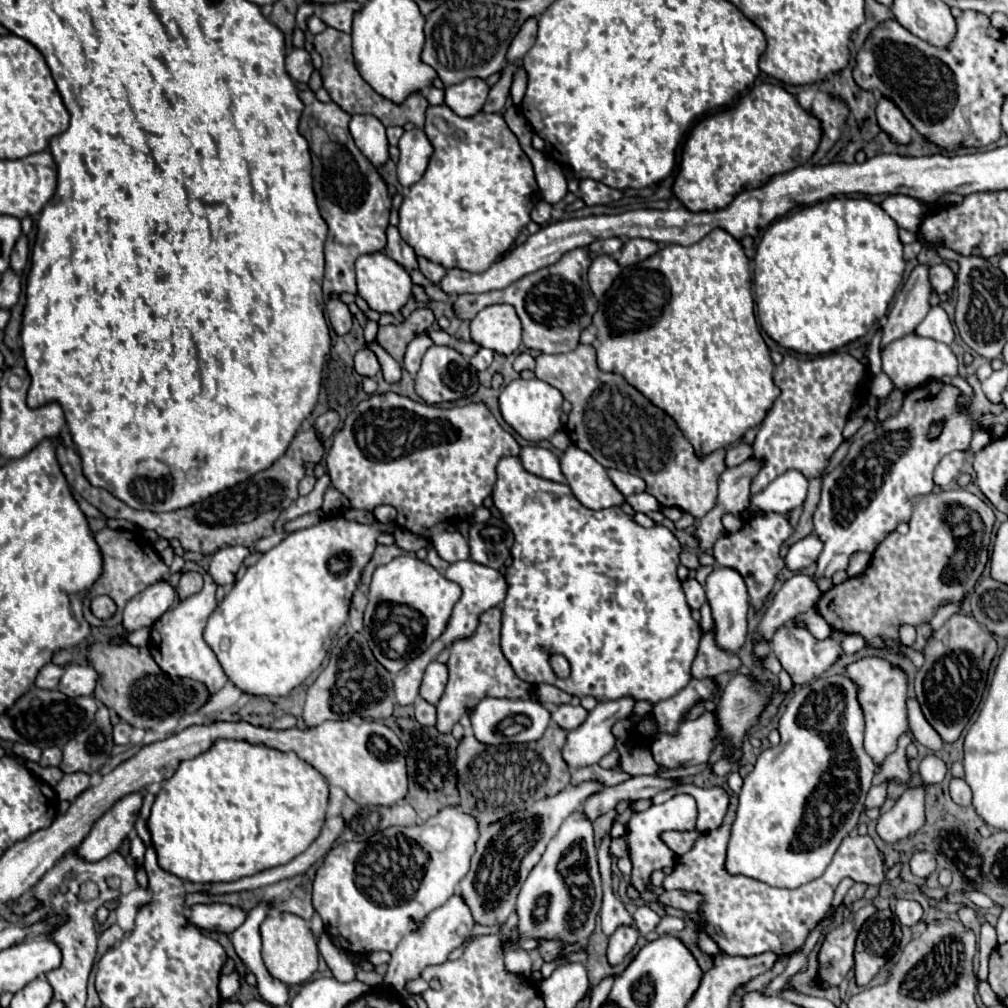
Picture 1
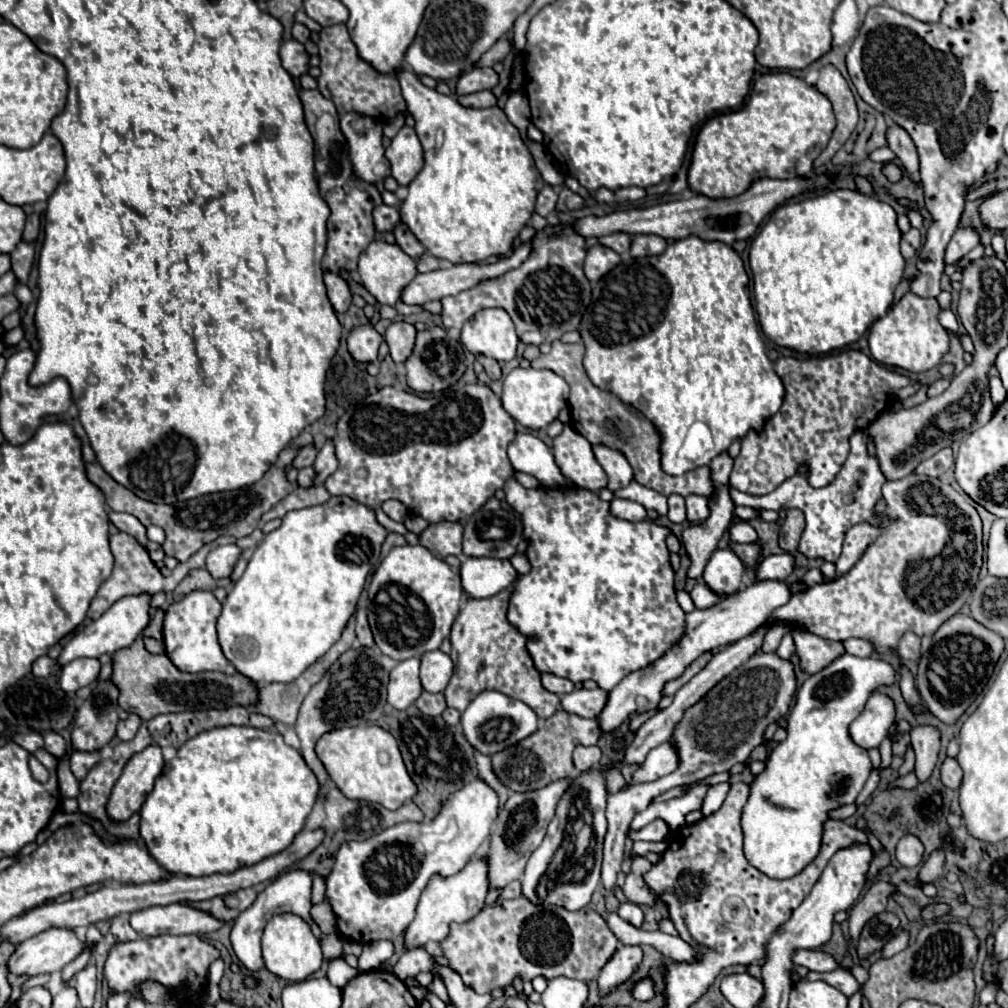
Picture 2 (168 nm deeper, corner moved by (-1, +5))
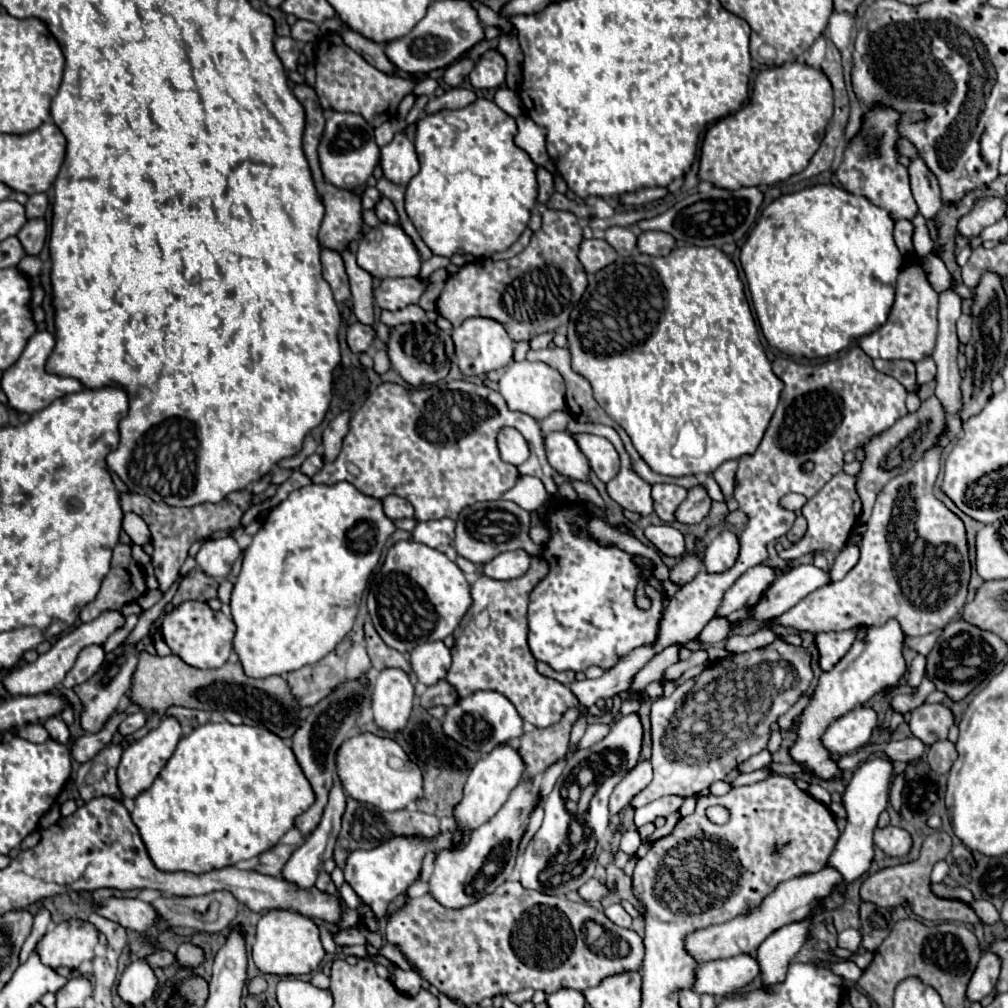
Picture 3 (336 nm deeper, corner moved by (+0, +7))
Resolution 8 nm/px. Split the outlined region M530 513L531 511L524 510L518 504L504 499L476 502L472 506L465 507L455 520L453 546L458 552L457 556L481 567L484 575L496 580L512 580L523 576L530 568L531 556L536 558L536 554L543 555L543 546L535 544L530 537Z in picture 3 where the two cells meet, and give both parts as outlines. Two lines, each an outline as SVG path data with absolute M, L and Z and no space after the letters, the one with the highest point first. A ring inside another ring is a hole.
M504 499L476 502L465 507L455 520L453 546L458 552L457 556L482 567L499 554L511 550L527 550L534 558L536 554L543 555L543 546L535 544L530 537L530 513L531 511Z
M511 550L499 554L488 564L483 564L481 572L496 580L512 580L529 570L530 560L531 554L527 550Z

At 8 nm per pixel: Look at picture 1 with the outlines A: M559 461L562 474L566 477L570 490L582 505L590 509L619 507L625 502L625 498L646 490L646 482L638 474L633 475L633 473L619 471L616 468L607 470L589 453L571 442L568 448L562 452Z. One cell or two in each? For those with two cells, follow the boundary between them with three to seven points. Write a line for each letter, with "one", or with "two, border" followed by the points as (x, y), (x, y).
A: two, border (607, 470), (609, 479), (625, 497)

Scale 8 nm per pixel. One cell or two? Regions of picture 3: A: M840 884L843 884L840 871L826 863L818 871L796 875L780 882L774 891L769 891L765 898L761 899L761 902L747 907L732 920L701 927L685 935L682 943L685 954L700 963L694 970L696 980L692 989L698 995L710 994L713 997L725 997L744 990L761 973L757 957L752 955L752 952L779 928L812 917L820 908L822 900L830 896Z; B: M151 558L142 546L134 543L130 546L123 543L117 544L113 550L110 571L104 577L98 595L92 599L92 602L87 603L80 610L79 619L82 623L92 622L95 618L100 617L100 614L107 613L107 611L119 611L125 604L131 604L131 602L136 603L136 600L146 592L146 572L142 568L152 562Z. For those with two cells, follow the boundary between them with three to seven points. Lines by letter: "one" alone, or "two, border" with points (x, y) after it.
A: two, border (751, 955), (749, 953), (738, 953), (730, 957), (721, 957), (700, 963)
B: two, border (131, 545), (130, 555), (141, 568)

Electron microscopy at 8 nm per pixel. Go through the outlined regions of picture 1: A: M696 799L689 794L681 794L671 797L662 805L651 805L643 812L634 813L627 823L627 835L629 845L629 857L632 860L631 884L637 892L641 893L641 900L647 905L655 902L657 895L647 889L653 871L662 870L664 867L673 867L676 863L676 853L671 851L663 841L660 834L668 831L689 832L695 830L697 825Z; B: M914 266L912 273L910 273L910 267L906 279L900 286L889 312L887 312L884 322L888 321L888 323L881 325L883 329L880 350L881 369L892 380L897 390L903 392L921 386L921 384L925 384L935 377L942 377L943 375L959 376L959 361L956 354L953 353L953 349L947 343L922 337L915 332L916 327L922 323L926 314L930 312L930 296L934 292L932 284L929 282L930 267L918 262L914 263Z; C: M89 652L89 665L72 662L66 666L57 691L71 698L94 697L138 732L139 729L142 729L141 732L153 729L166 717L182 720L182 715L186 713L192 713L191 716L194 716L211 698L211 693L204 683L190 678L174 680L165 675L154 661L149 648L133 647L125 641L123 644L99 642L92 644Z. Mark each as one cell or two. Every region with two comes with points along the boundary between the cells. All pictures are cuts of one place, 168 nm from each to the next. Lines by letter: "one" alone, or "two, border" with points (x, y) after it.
A: one
B: two, border (914, 332), (908, 332), (895, 338), (881, 348)
C: two, border (90, 663), (90, 666), (97, 674), (96, 685), (92, 692), (93, 696)

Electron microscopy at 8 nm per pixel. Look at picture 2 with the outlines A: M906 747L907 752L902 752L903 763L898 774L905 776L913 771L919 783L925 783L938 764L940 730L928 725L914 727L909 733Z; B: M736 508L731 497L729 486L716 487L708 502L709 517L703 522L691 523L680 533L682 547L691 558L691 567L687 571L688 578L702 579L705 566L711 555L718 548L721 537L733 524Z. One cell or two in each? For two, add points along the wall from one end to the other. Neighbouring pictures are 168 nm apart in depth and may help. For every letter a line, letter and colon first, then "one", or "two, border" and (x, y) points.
A: two, border (909, 741), (914, 753), (912, 770)
B: one

